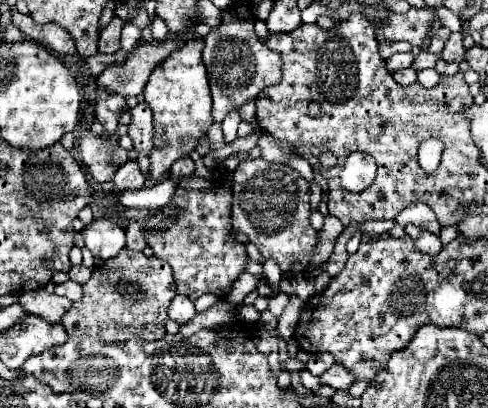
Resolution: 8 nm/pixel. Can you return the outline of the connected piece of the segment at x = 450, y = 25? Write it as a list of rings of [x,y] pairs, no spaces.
[[[445,6],[439,8],[433,8],[439,18],[442,26],[447,27],[451,32],[462,32],[462,22],[458,16],[453,14]]]

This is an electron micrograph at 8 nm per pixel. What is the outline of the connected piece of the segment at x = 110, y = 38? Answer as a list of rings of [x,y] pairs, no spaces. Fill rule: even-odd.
[[[114,16],[110,20],[110,24],[100,32],[98,50],[102,54],[116,54],[120,50],[120,32],[122,32],[122,26],[124,26],[124,20]]]

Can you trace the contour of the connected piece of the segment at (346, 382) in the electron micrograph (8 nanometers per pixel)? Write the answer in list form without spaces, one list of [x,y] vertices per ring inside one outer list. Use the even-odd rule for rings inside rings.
[[[334,364],[324,376],[320,376],[320,382],[328,384],[328,386],[332,386],[336,390],[348,390],[350,384],[354,382],[354,376],[344,366]]]

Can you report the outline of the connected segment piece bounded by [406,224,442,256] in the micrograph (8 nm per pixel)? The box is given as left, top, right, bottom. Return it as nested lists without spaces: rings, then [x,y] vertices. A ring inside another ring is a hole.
[[[408,224],[406,226],[406,234],[416,242],[416,248],[426,252],[426,254],[438,254],[442,250],[442,242],[440,242],[440,236],[420,228],[420,226],[414,226],[414,224]]]

